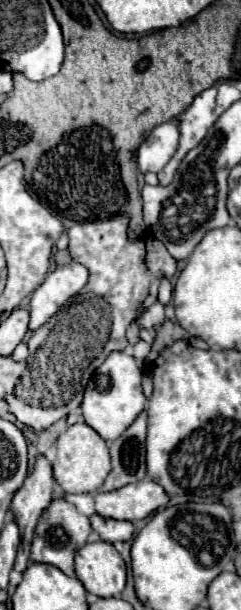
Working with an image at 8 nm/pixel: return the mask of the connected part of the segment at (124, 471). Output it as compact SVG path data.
M141 412L137 420L113 442L109 442L113 470L101 486L101 492L123 488L131 482L139 482L147 476L145 464L145 430L147 412Z

